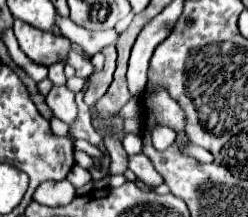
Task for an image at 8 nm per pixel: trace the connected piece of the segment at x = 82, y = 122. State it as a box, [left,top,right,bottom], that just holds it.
[70,92,102,146]

